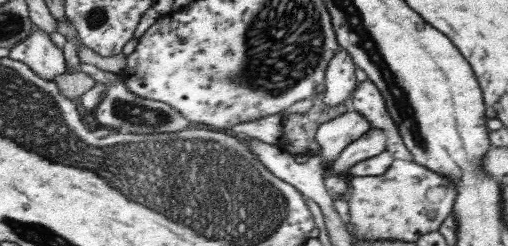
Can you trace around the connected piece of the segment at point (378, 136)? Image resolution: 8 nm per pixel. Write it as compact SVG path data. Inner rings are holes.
M371 128L366 135L361 136L358 140L355 140L349 147L346 147L342 154L333 161L332 171L337 176L348 174L353 167L356 167L358 162L362 160L371 159L379 154L382 154L388 148L388 136L384 134L386 130L380 130L380 128Z

